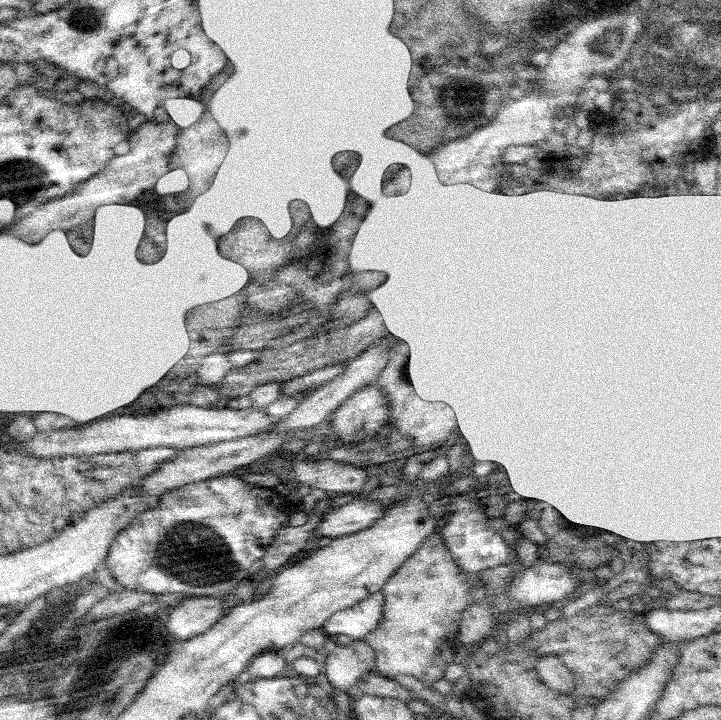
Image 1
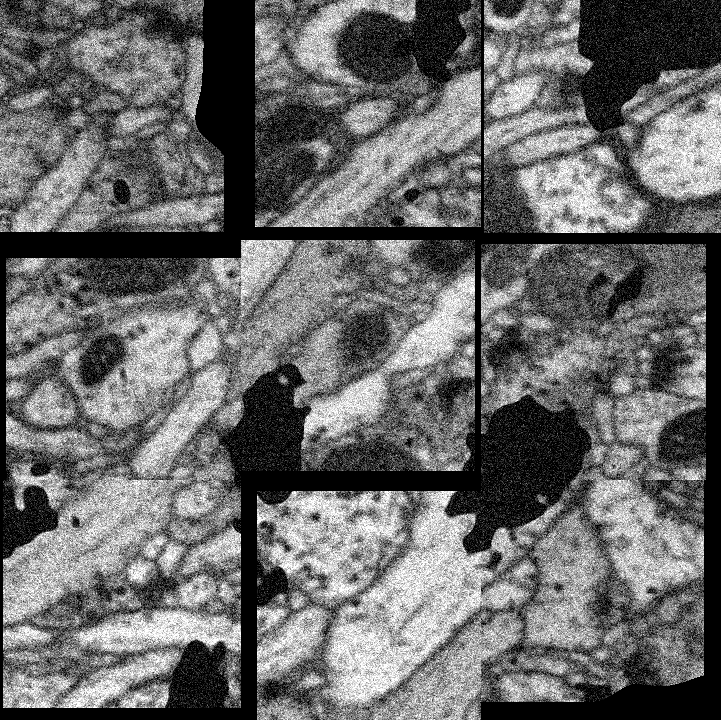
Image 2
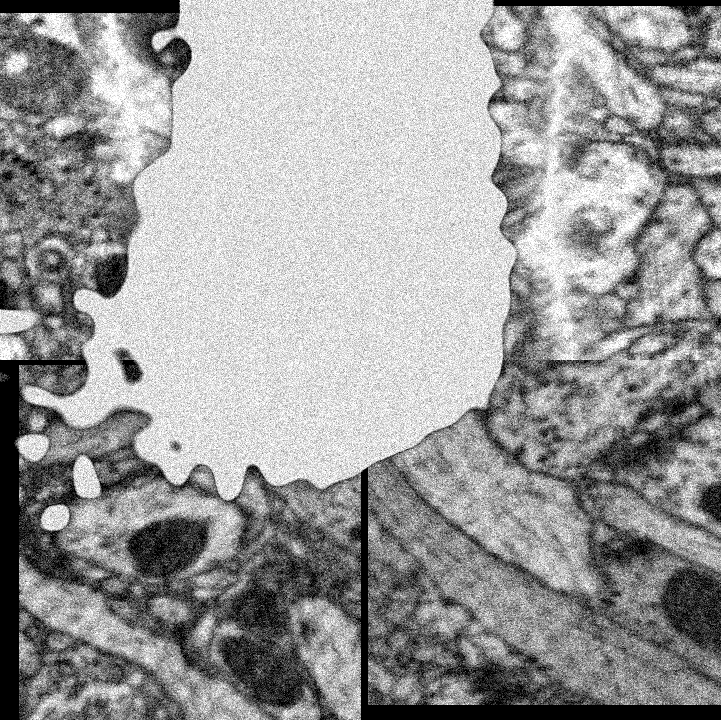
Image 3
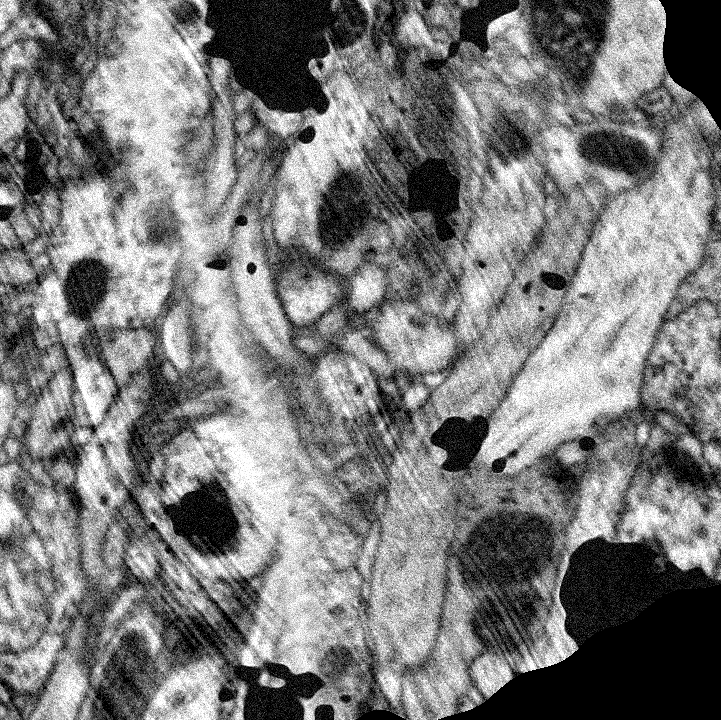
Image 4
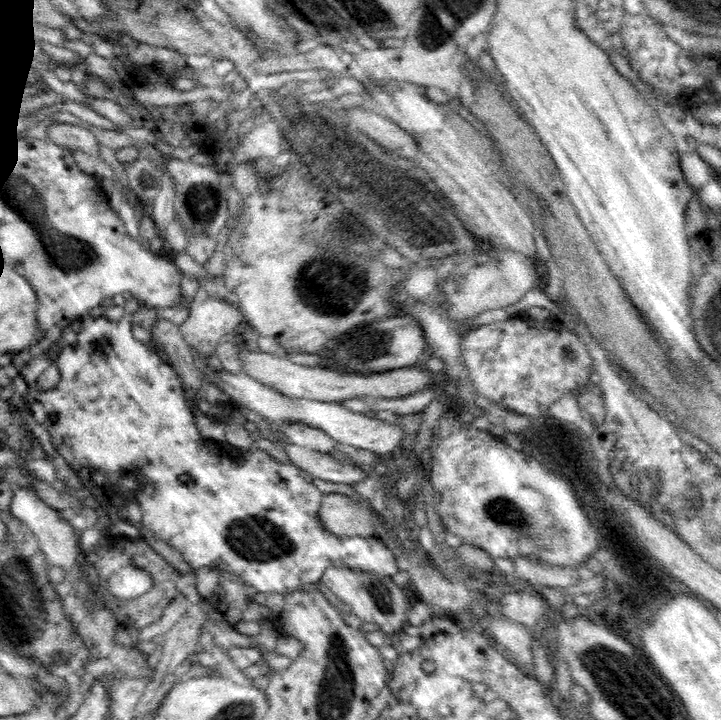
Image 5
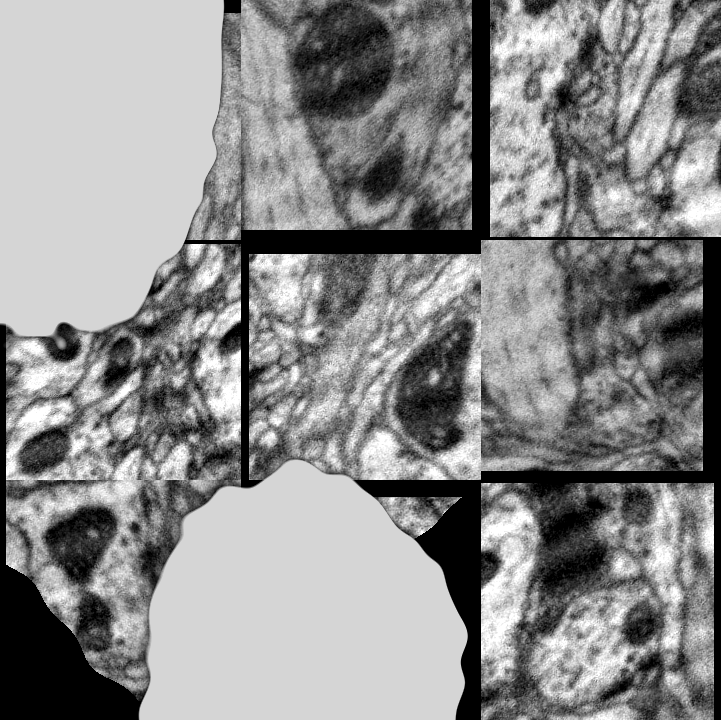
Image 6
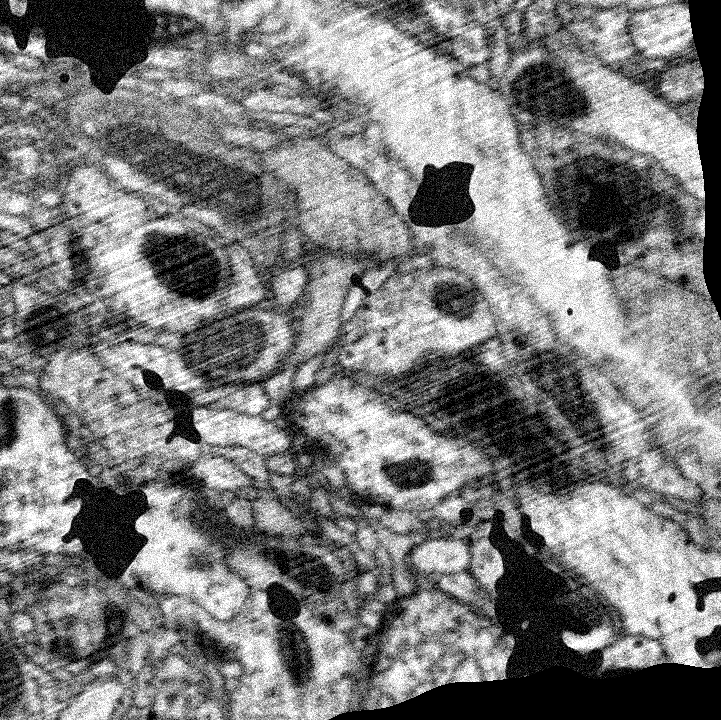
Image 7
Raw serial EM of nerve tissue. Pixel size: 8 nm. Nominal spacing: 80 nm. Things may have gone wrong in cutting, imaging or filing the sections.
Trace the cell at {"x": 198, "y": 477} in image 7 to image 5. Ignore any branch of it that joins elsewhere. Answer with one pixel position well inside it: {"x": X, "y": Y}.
{"x": 320, "y": 465}

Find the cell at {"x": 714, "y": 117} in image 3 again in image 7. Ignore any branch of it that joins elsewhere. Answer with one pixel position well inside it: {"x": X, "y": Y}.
{"x": 224, "y": 428}

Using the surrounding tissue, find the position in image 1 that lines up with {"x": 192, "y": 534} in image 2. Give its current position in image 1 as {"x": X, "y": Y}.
{"x": 271, "y": 340}

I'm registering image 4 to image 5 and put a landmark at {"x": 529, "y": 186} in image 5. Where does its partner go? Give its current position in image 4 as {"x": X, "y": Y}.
{"x": 517, "y": 314}

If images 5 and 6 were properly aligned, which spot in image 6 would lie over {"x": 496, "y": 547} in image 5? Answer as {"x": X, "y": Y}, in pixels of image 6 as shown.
{"x": 225, "y": 313}

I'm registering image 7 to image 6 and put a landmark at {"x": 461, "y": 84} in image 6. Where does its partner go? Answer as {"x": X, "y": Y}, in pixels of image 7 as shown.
{"x": 647, "y": 86}

